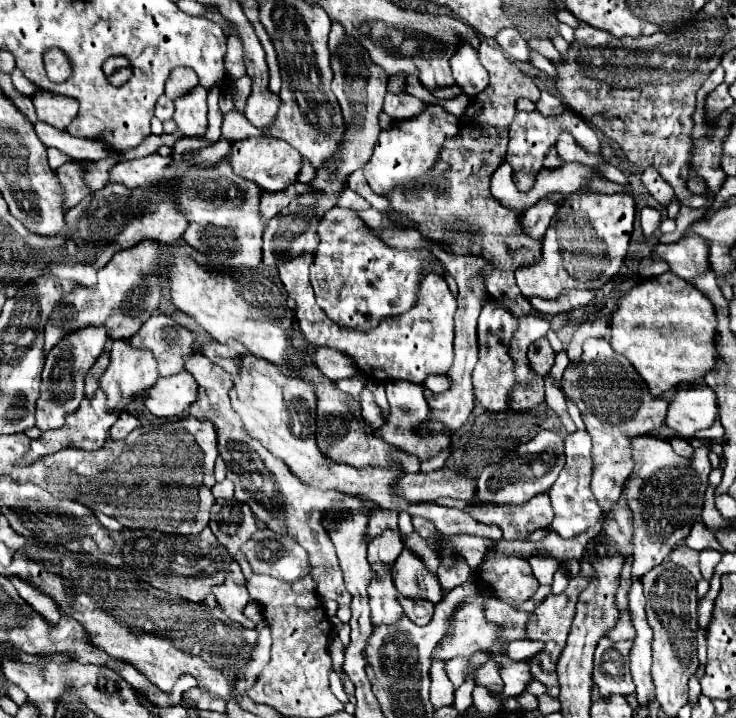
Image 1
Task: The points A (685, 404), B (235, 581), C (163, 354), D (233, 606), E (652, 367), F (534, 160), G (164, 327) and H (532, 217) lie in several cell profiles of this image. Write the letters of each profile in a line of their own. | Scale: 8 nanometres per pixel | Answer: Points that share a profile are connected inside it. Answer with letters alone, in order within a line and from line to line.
A
B D
C G
E
F
H

